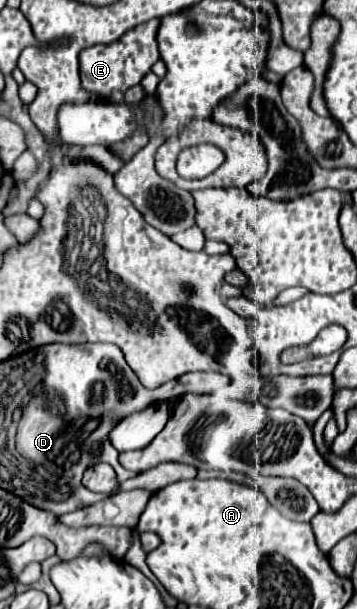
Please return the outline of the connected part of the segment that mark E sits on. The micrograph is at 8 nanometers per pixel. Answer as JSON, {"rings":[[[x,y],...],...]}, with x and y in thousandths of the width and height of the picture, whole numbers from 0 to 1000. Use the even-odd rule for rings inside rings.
{"rings":[[[420,31],[364,51],[353,51],[325,71],[308,74],[263,74],[224,87],[224,136],[235,149],[258,149],[263,166],[286,169],[342,169],[353,146],[375,143],[398,133],[398,126],[420,117],[420,110],[448,97],[443,71],[437,71],[443,31]]]}

